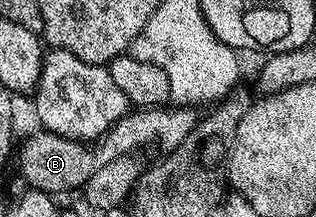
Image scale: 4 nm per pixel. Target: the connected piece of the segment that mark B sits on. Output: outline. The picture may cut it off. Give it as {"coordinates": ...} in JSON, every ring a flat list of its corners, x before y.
{"coordinates":[[177,105,171,108,136,108,111,126,103,138,88,145,74,138,63,138,47,132,32,134,25,140,21,150,19,147,20,170,31,189,45,190,53,196,61,196,67,190,79,191,88,183,90,176,94,176,94,172,106,164,140,152,136,150,144,150,147,146,161,146,164,152,176,150,196,127,196,114,195,109]]}

